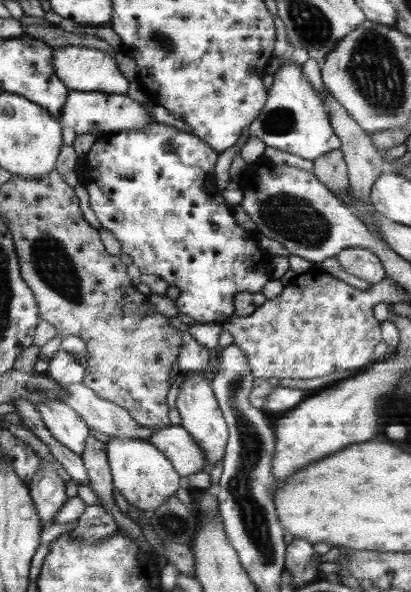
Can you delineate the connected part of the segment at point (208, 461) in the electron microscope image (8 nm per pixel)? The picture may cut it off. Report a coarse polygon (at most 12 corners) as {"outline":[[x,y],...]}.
{"outline":[[182,372],[181,425],[210,473],[223,459],[227,421],[201,372]]}

